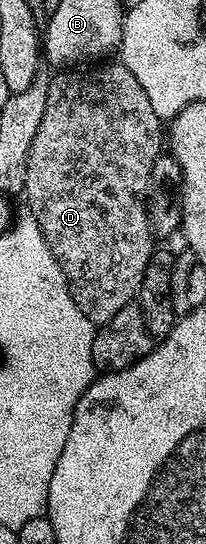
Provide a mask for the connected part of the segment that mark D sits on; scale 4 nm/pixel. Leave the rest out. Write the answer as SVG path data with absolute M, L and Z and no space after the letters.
M123 63L103 64L100 68L87 66L84 72L79 70L59 70L51 76L51 85L47 87L45 98L45 114L41 118L41 126L37 126L37 135L33 138L33 146L29 146L29 162L27 163L27 177L25 178L25 197L30 215L35 217L37 226L47 243L47 249L53 254L53 258L61 266L61 270L67 279L67 285L71 291L73 302L89 318L92 324L98 326L109 322L121 306L125 306L135 297L141 286L141 278L145 278L145 266L149 266L151 253L157 247L157 237L151 230L151 219L147 216L149 193L153 188L153 177L157 171L155 163L159 160L159 151L165 148L165 124L153 110L149 103L145 90L141 90L141 82L133 78L131 71Z

